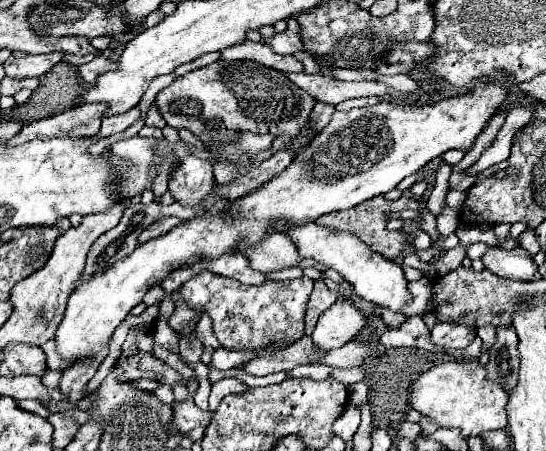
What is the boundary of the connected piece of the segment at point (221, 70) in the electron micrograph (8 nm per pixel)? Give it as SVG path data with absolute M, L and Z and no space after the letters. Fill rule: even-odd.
M215 61L185 77L177 77L169 87L157 93L155 105L167 125L175 129L187 127L203 141L213 141L215 137L223 141L227 133L237 131L275 133L275 137L279 137L275 149L271 149L271 153L275 153L283 149L287 139L297 137L299 131L305 129L315 99L289 81L285 73L271 67L253 61Z

